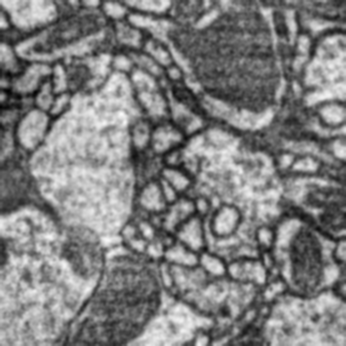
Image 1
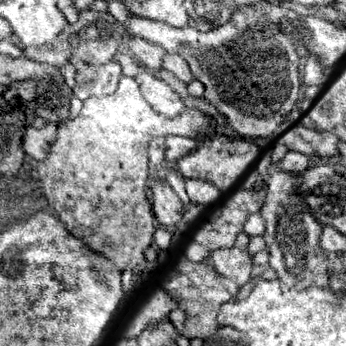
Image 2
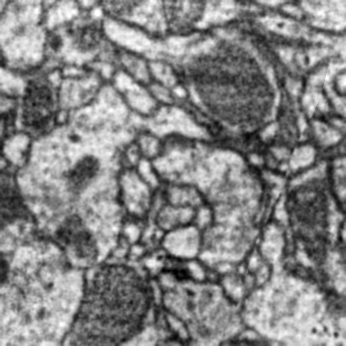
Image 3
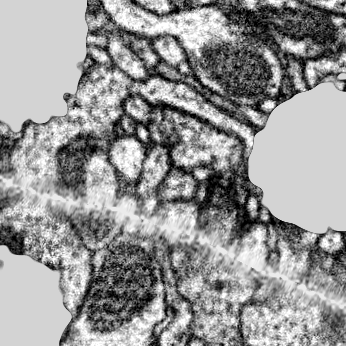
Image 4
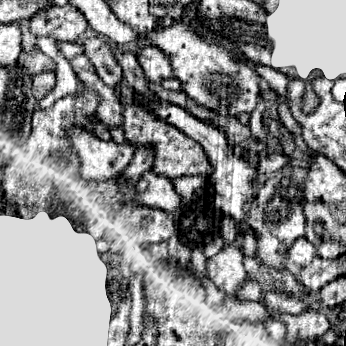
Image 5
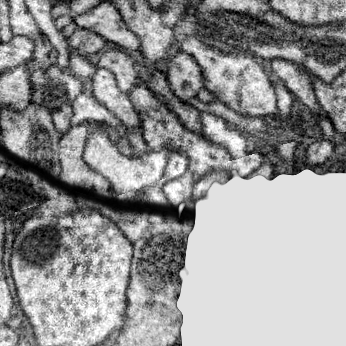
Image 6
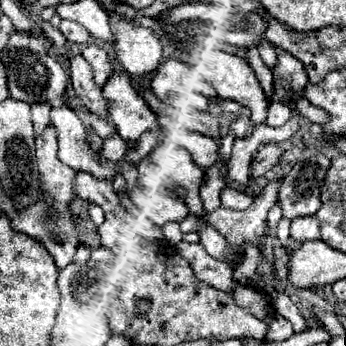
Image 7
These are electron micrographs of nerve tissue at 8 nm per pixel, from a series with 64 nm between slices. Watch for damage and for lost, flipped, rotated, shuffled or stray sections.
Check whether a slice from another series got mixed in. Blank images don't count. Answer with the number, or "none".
none

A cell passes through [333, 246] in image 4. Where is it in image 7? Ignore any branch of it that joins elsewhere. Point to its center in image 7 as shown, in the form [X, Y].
[306, 228]

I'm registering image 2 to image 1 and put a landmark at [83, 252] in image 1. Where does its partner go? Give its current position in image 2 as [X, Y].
[105, 269]

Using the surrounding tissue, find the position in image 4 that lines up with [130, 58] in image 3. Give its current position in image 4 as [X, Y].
[130, 32]

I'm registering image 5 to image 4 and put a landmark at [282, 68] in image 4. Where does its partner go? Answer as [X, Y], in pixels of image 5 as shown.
[261, 83]

